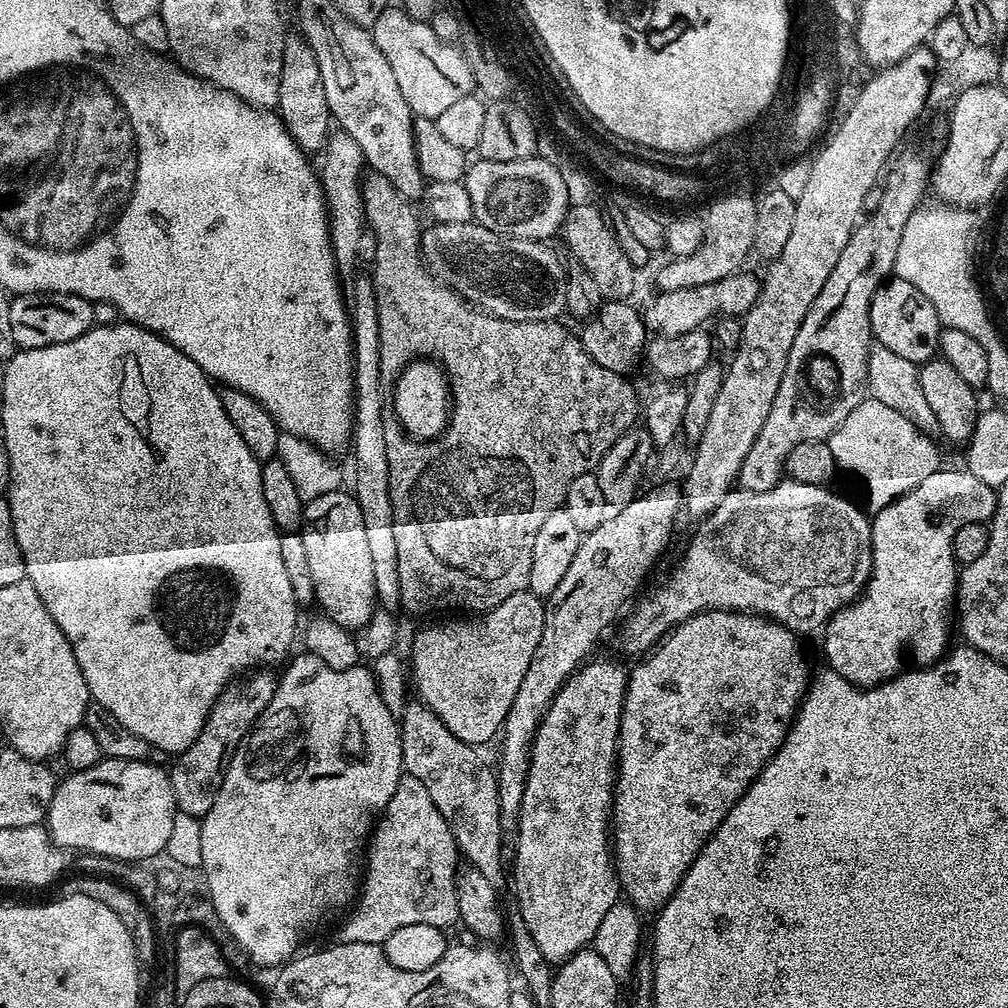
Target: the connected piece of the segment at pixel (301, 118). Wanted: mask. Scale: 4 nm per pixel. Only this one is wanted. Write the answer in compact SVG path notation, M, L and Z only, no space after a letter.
M289 35L282 50L282 74L278 78L278 115L294 142L306 154L319 153L330 134L330 117L326 106L326 90L322 90L322 76L307 42L299 35Z

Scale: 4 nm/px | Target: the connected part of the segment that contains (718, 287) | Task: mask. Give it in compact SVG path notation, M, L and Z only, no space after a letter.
M736 271L732 276L722 278L721 281L710 282L709 285L698 286L697 288L660 292L654 295L656 297L649 302L648 309L643 309L642 319L653 333L661 336L677 336L703 329L704 323L711 316L720 316L723 312L728 316L743 318L756 305L761 286L761 281L757 277L755 280L746 271Z

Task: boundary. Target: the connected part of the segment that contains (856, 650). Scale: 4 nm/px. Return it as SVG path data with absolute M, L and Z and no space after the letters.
M946 468L930 474L930 478L922 481L914 491L907 492L905 496L895 500L888 507L879 509L871 517L872 576L868 579L868 584L864 587L863 592L851 604L847 604L845 608L836 612L822 629L822 637L824 636L824 656L828 659L827 667L833 672L842 674L842 678L846 678L857 688L875 688L877 684L884 684L888 680L893 680L895 676L899 676L901 672L905 671L908 665L931 666L949 651L948 631L951 628L953 631L954 628L954 601L958 596L958 565L956 563L956 556L952 552L954 534L958 534L958 530L962 530L962 526L966 526L967 524L984 524L991 521L992 517L996 514L998 492L997 489L991 488L967 470L961 470L959 472L956 468Z

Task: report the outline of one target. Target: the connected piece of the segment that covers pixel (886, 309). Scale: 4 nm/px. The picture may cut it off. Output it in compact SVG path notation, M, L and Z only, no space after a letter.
M892 278L881 284L871 302L870 326L876 344L894 350L894 354L917 366L927 364L940 352L940 315L934 310L934 302L930 302L914 282Z

